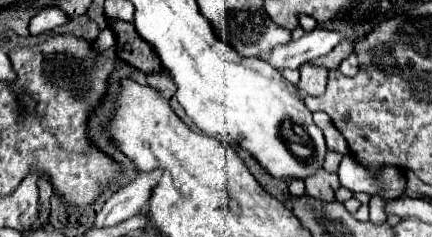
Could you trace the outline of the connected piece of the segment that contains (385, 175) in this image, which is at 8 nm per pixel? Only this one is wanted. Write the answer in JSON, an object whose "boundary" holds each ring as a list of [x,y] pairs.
{"boundary":[[[346,154],[338,168],[340,184],[352,192],[366,192],[370,196],[380,194],[382,198],[400,198],[406,190],[406,178],[396,166],[382,166],[370,170],[362,166],[356,158]]]}

